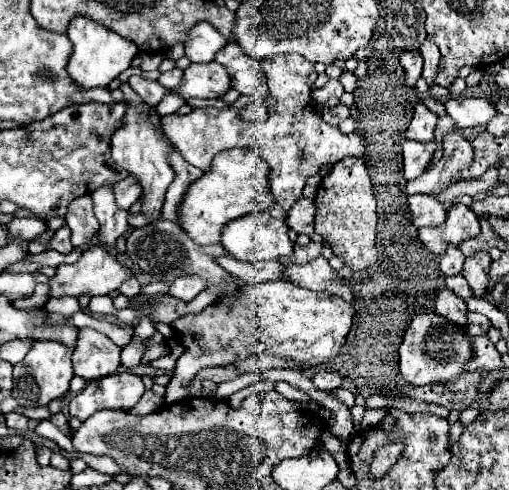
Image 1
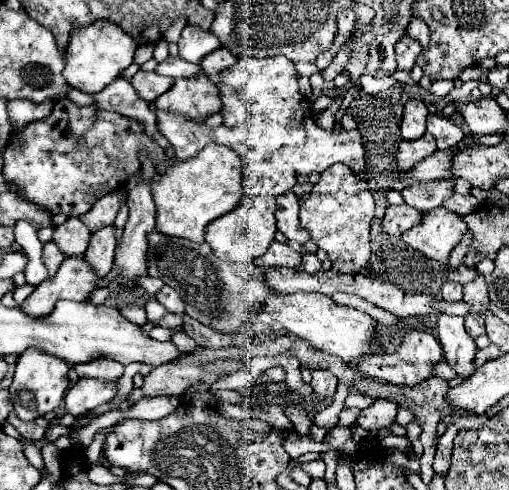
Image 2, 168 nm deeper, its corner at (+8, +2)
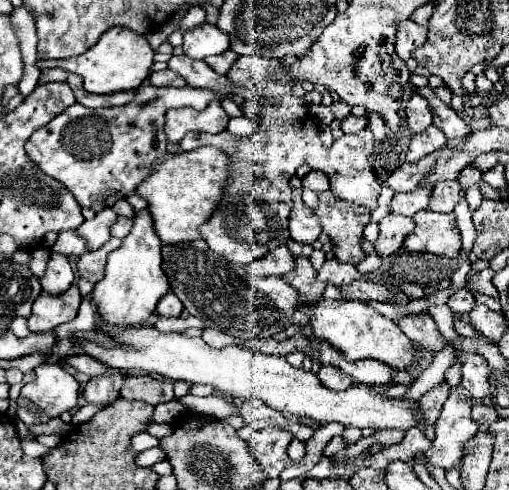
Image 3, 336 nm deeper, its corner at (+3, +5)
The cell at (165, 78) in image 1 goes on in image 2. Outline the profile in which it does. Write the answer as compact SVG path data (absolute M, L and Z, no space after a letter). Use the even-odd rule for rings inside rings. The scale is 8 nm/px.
M169 56L165 62L159 62L157 74L171 76L171 78L193 78L193 76L201 74L201 66L199 64L185 62L181 58Z

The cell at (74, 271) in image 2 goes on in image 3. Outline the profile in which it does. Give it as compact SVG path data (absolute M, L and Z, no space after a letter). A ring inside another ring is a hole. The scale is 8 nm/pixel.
M72 283L68 291L60 295L40 293L32 305L32 315L28 317L28 327L32 333L50 331L62 323L68 323L76 317L80 305L78 285Z

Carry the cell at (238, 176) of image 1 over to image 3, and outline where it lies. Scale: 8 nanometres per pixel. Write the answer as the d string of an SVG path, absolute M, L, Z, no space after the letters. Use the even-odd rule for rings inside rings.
M200 147L180 155L166 155L166 161L136 189L136 193L148 201L156 225L154 229L162 243L172 245L180 241L202 239L200 225L212 217L214 209L224 197L228 175L230 159L216 147Z

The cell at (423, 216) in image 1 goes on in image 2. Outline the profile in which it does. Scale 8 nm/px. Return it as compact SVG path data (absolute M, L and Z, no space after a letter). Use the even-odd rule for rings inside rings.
M401 204L401 206L389 206L385 210L381 226L383 226L385 234L399 236L399 234L407 232L409 228L417 226L419 222L421 222L421 212L407 204Z

